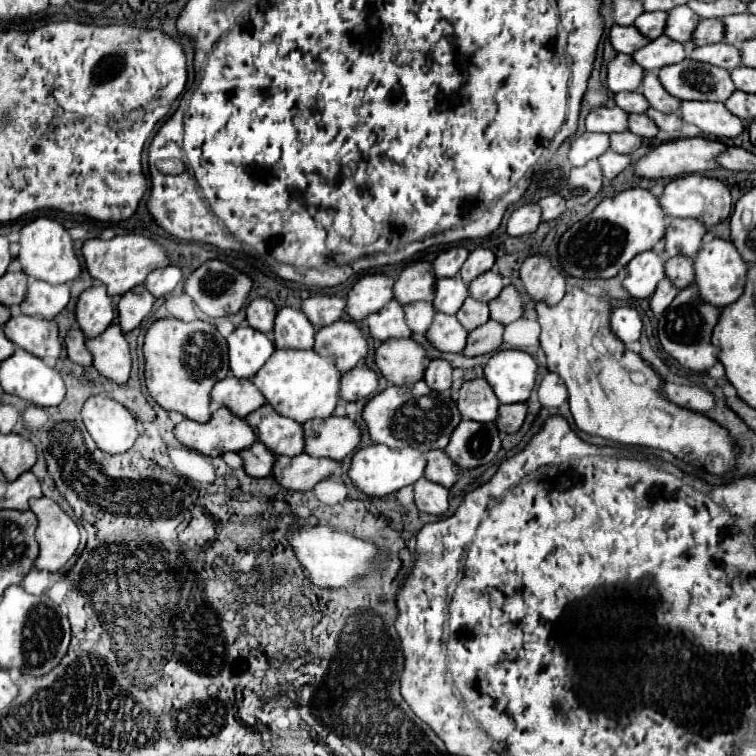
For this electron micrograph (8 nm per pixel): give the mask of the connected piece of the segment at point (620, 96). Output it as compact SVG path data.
M618 92L614 96L614 100L616 100L616 106L622 108L624 112L628 112L628 114L630 112L642 114L648 108L648 100L640 92Z

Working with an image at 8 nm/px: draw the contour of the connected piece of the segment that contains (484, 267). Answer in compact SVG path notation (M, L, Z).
M476 248L474 252L470 252L468 260L464 262L460 276L466 284L470 284L476 276L480 276L482 272L488 272L492 268L494 268L494 252L488 248Z

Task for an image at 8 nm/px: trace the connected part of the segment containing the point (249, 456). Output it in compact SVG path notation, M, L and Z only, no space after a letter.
M256 442L254 446L242 450L240 456L244 458L244 470L248 476L266 478L272 474L272 464L276 462L276 454L268 452L268 448L264 448L264 444Z

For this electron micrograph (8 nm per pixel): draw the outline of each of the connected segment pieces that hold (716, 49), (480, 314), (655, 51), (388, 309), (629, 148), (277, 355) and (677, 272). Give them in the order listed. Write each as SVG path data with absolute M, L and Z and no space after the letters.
M726 42L708 44L708 46L700 46L700 48L690 48L688 58L698 60L698 62L708 62L708 64L714 64L714 66L726 68L726 70L732 70L732 68L740 66L738 48L730 46Z
M470 296L470 298L462 304L462 308L458 310L456 318L458 318L460 324L470 332L470 330L474 330L474 328L478 328L478 326L482 326L482 324L488 322L490 310L488 310L488 304L486 304L486 302L476 300L476 298Z
M658 36L656 40L652 40L644 48L640 48L636 54L632 54L632 58L644 70L660 70L664 66L682 62L686 58L686 50L680 42L676 42L668 36Z
M390 300L380 312L368 316L368 328L374 340L388 340L388 338L408 338L412 330L404 320L404 306L398 300Z
M620 132L620 134L610 134L610 150L618 154L632 154L640 146L640 138L632 132Z
M276 348L252 382L260 388L260 392L264 392L268 404L272 404L276 412L298 422L308 422L314 418L332 416L340 398L340 378L342 374L338 372L332 356L324 358L316 350Z
M674 256L668 258L666 262L666 276L678 286L678 288L686 288L688 284L694 282L694 268L692 268L694 260L688 256Z

